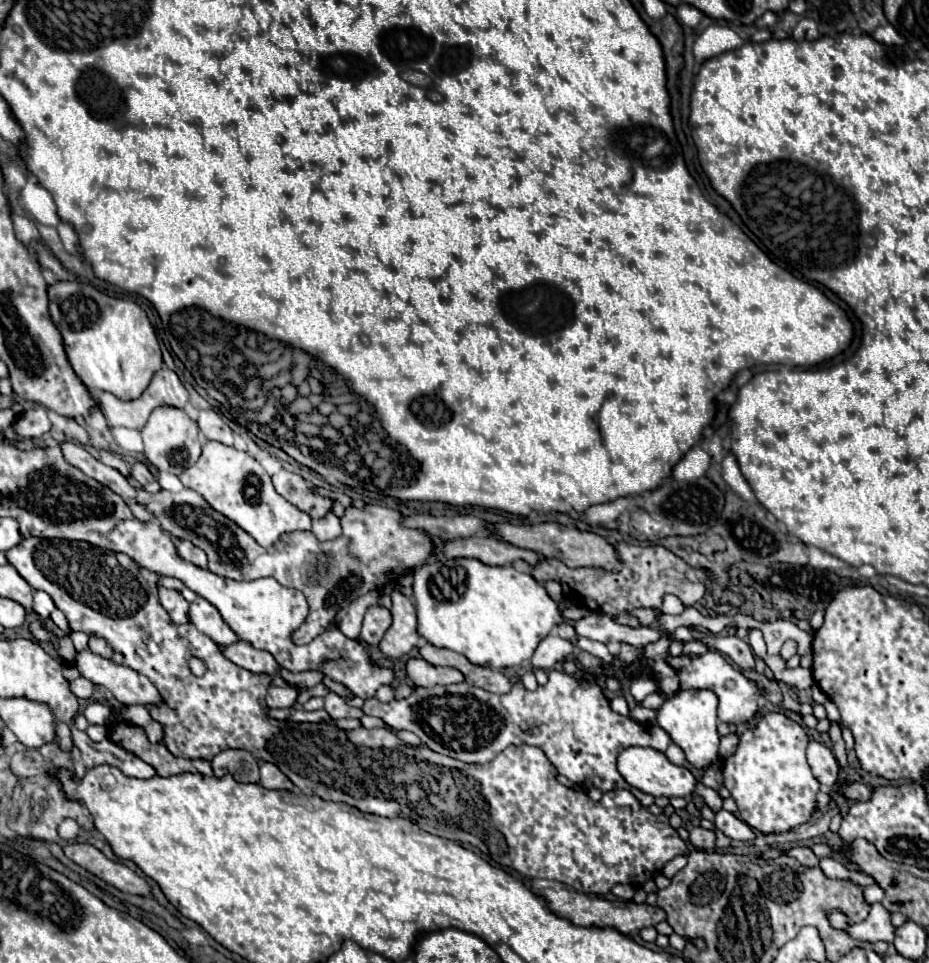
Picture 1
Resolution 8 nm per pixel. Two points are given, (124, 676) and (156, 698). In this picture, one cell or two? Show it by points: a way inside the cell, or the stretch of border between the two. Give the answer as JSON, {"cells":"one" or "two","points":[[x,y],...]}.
{"cells":"one","points":[[136,690]]}

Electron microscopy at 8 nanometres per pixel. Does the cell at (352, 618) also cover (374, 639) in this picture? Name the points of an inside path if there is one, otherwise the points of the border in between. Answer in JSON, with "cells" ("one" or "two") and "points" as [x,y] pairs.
{"cells":"two","points":[[359,640],[361,628],[363,625],[363,618],[366,614],[366,611],[371,606],[374,606],[378,603]]}

